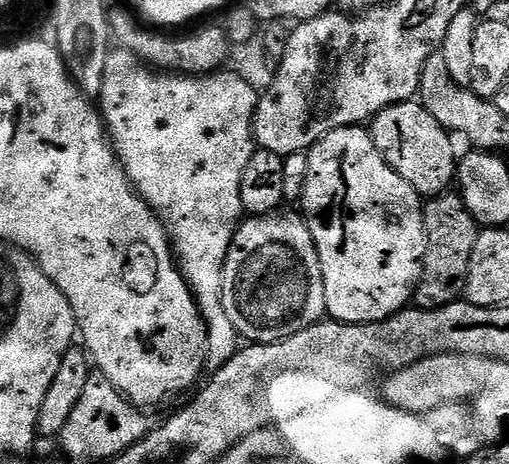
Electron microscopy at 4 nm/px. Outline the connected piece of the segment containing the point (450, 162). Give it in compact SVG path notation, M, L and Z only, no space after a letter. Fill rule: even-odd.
M418 101L388 106L371 120L369 131L376 147L399 176L423 198L446 193L456 179L459 159L453 154L450 133Z

